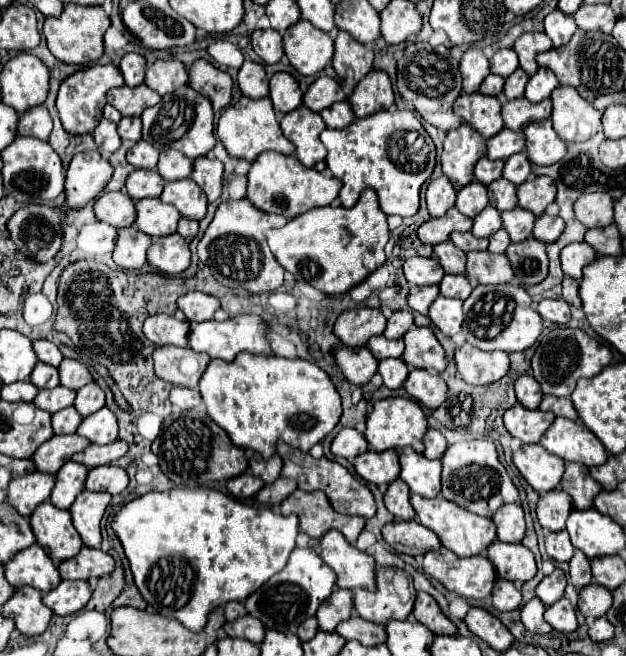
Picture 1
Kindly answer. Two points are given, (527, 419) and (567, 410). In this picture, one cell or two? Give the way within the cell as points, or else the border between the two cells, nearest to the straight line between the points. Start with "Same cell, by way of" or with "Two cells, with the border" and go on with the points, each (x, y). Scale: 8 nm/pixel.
Two cells, with the border (539, 409), (543, 410), (544, 412), (553, 412), (557, 417)

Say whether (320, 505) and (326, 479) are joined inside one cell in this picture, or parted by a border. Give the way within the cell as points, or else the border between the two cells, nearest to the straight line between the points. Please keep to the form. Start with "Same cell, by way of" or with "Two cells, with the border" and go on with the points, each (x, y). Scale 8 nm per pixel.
Two cells, with the border (297, 489), (305, 490), (306, 492), (325, 492), (336, 512), (345, 515), (361, 516), (367, 519)

